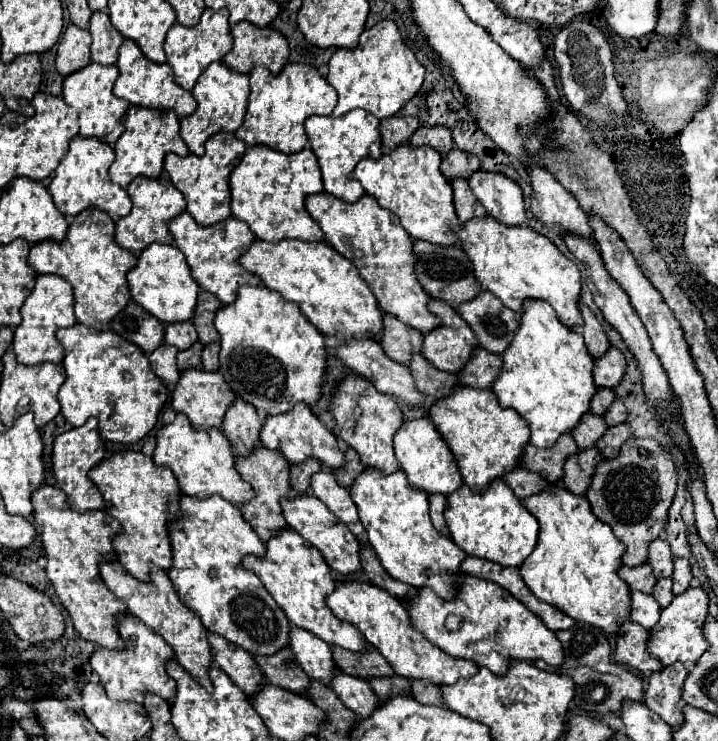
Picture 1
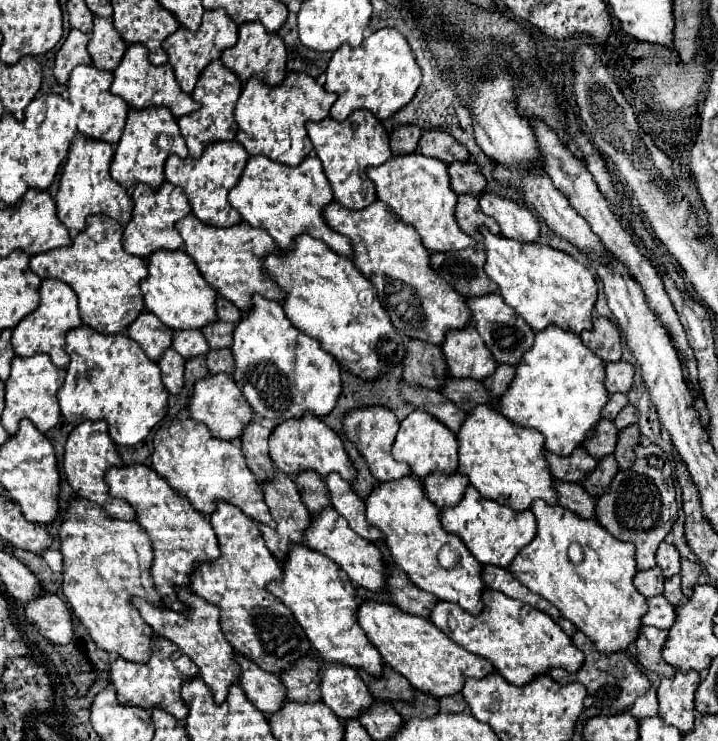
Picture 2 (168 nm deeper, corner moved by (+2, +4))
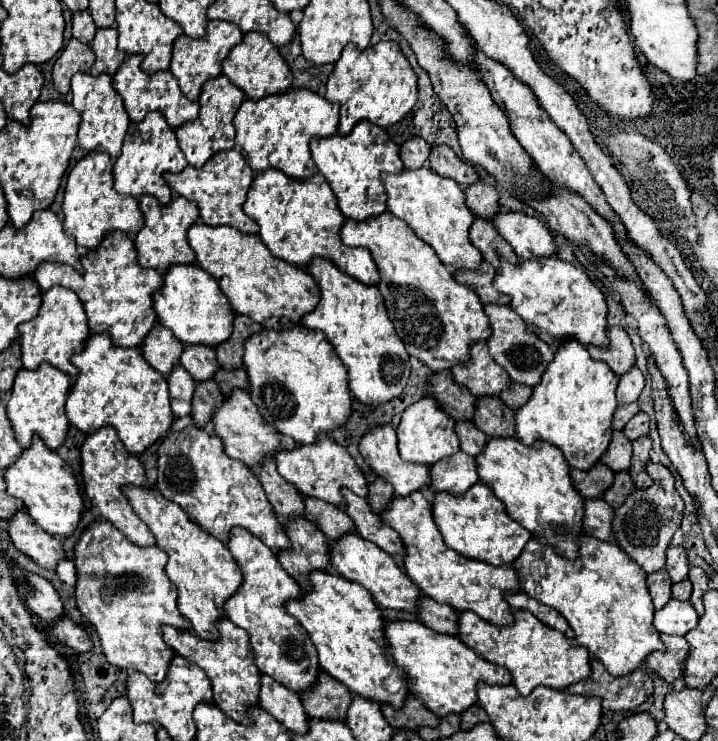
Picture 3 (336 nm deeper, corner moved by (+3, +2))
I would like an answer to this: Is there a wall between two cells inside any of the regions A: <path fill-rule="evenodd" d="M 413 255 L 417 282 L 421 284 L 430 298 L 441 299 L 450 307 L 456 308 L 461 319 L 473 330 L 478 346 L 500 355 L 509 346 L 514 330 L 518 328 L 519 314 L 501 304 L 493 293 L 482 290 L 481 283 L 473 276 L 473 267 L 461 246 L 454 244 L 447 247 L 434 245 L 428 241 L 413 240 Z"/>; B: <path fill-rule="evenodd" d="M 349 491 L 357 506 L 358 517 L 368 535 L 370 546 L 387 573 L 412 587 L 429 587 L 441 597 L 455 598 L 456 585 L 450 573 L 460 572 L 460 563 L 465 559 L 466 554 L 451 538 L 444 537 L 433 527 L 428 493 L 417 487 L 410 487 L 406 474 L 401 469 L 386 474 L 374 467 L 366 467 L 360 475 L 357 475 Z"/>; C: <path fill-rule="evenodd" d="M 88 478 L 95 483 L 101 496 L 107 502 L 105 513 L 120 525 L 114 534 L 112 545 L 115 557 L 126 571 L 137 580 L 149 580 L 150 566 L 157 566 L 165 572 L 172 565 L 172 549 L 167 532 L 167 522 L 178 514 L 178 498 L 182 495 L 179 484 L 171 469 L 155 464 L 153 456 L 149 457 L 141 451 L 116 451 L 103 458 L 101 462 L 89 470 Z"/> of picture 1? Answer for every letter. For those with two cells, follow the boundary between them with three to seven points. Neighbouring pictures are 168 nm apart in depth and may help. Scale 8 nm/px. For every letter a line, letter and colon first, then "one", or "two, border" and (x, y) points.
A: two, border (482, 290), (473, 298), (462, 302), (457, 308)
B: one
C: one

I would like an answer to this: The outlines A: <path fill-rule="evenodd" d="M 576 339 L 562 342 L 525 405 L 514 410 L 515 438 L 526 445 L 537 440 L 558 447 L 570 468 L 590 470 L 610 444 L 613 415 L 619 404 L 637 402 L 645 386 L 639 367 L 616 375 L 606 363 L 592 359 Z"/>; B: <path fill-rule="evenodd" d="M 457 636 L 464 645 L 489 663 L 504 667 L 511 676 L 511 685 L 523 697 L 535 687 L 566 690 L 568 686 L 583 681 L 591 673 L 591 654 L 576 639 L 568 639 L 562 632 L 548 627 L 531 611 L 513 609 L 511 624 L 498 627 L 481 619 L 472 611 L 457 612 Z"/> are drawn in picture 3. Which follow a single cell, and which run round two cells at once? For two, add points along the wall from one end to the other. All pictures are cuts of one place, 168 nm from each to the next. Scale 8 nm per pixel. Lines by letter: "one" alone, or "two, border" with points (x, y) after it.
A: two, border (619, 375), (614, 391), (615, 398), (619, 403)
B: one

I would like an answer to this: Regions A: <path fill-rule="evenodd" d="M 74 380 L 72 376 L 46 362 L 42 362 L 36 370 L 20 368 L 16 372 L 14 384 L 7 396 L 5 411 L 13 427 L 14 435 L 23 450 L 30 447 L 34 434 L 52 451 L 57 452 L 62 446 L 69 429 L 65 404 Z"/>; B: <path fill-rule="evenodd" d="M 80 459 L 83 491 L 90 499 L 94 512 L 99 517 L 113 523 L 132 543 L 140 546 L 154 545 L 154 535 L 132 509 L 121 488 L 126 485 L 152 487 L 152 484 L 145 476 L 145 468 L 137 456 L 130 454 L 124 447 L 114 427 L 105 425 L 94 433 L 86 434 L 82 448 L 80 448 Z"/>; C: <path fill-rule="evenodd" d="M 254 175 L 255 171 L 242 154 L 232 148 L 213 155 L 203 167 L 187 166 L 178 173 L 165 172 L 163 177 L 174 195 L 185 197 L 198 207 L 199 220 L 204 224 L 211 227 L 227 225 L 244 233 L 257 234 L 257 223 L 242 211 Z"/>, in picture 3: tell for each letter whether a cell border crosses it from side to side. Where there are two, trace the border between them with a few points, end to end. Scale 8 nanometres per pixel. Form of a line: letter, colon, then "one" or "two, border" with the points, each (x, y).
A: one
B: one
C: one

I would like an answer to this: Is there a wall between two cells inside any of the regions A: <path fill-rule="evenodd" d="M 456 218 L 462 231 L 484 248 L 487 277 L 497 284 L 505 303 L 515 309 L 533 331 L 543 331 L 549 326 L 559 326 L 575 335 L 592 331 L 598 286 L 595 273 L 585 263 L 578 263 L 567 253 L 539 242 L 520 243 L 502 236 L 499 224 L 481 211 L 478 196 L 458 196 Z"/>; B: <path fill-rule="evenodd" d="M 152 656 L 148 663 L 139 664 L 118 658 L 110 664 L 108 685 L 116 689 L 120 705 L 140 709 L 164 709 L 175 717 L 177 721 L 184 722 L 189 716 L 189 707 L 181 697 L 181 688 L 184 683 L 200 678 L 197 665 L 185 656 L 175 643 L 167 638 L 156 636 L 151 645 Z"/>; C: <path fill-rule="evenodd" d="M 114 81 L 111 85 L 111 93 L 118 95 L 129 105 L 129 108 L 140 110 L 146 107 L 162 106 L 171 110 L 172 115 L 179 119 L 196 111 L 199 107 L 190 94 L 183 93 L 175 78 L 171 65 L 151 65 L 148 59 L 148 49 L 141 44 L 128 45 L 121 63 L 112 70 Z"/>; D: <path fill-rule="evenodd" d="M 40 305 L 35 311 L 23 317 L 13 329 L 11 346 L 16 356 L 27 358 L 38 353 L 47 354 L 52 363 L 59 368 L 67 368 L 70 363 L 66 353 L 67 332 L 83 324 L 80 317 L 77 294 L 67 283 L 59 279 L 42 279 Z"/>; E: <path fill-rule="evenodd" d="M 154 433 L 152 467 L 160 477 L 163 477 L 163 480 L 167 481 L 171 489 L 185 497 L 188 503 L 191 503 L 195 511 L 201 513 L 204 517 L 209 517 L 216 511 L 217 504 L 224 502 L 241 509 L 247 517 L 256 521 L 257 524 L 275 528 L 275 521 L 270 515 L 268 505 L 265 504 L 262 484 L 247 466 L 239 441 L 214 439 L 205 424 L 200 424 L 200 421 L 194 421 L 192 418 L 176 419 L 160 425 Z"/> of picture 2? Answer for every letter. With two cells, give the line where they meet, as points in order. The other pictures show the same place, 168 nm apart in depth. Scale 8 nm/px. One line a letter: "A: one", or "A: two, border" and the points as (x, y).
A: two, border (501, 236), (483, 227), (481, 229), (483, 246)
B: one
C: one
D: one
E: one

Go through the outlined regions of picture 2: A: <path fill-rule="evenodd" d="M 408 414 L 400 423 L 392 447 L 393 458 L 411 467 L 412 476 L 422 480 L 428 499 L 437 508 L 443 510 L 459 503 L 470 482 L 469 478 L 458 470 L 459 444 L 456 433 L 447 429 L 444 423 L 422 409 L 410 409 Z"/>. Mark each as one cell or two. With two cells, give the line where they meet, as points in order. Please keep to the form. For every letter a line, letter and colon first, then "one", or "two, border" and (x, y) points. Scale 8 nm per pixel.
A: two, border (457, 470), (447, 473), (434, 471), (421, 479)

